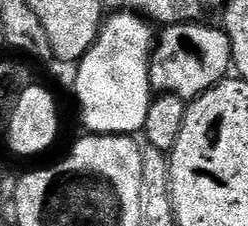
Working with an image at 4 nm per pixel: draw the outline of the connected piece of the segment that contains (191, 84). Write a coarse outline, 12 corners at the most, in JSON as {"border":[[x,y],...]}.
{"border":[[165,26],[150,57],[155,94],[193,99],[227,80],[225,28]]}

